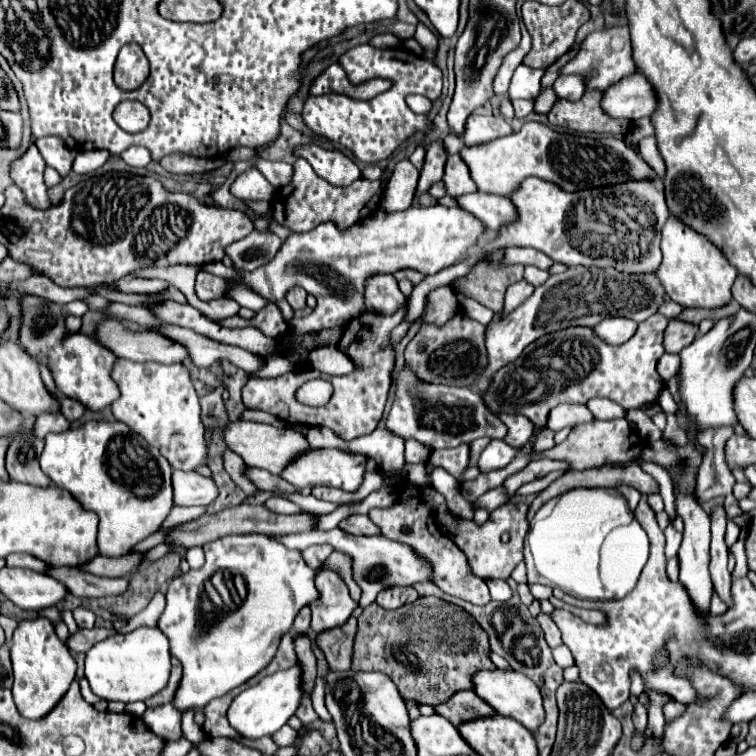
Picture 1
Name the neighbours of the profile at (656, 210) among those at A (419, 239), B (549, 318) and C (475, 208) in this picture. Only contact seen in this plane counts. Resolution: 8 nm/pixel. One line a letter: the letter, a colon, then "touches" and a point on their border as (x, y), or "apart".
A: touches (449, 266)
B: touches (613, 267)
C: touches (515, 213)

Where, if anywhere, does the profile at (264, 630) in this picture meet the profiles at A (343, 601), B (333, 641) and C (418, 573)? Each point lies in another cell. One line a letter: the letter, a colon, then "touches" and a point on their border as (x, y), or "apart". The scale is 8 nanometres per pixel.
A: touches (317, 590)
B: apart
C: touches (285, 545)

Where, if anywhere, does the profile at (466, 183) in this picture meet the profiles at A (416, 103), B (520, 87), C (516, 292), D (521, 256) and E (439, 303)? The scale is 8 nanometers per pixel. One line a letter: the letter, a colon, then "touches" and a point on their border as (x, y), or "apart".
A: apart
B: apart
C: apart
D: apart
E: apart

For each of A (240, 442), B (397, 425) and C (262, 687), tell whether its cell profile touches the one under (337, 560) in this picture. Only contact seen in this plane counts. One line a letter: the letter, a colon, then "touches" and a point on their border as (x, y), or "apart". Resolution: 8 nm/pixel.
A: apart
B: apart
C: apart

